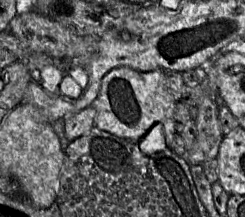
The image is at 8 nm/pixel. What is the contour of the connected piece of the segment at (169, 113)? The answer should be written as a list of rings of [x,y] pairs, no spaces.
[[[127,66],[110,70],[102,79],[100,92],[94,103],[96,110],[94,124],[129,142],[139,142],[153,125],[160,125],[164,139],[171,148],[175,136],[174,110],[175,100],[165,86],[164,70],[140,72]]]

